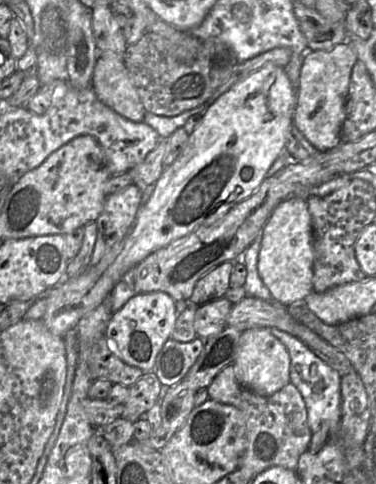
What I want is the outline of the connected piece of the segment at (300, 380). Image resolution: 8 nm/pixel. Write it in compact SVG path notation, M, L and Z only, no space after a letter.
M275 327L269 329L284 344L289 352L290 382L295 385L304 399L308 413L308 425L312 433L318 431L322 424L329 424L330 440L337 439L339 437L338 431L341 420L340 374L316 356L297 337Z

